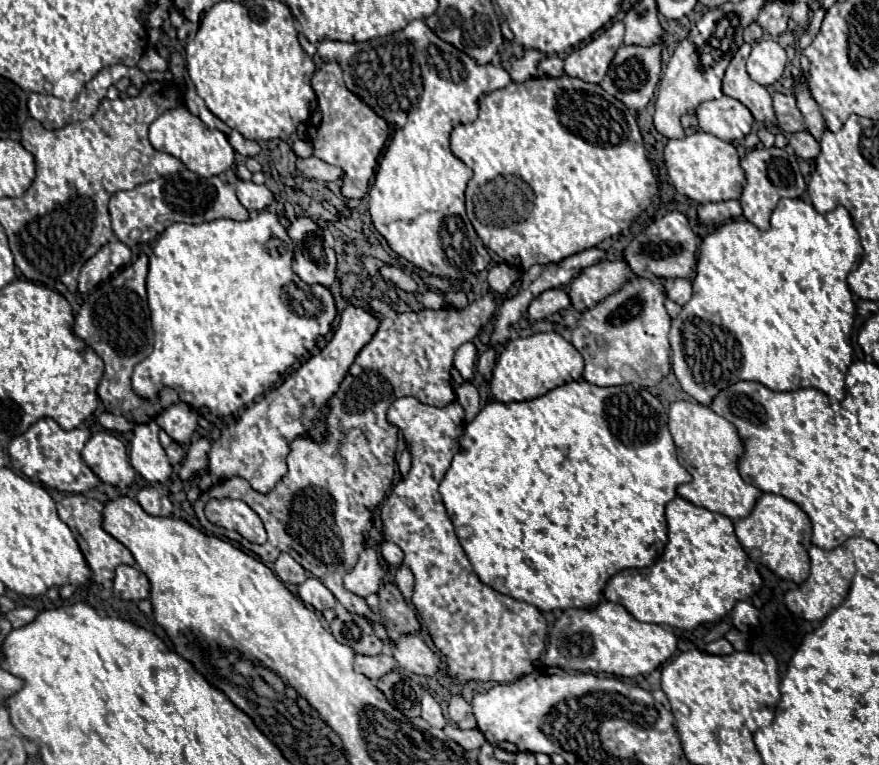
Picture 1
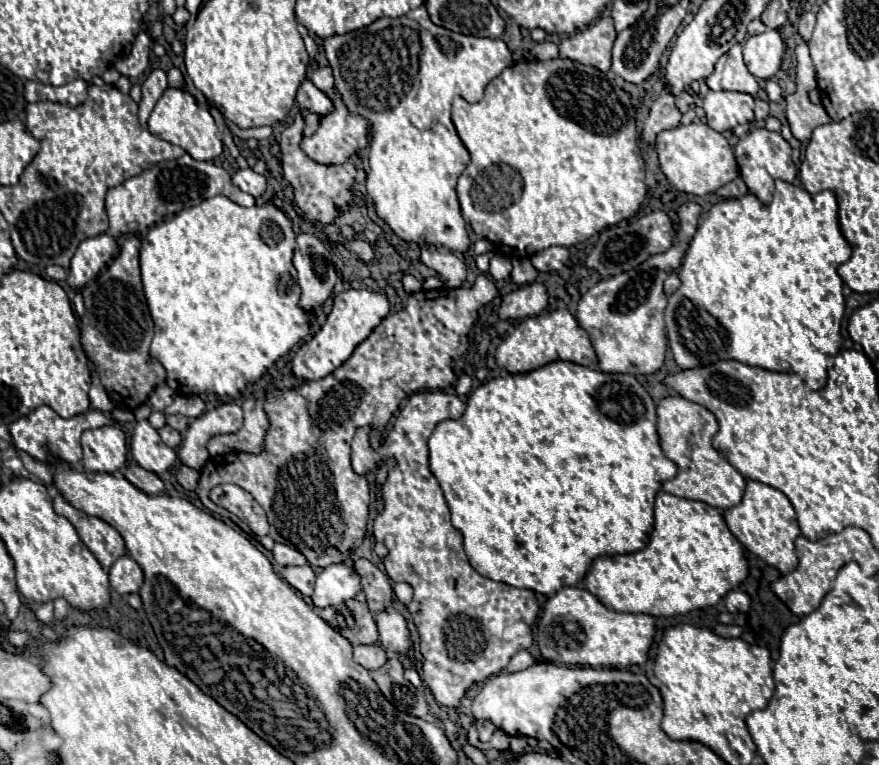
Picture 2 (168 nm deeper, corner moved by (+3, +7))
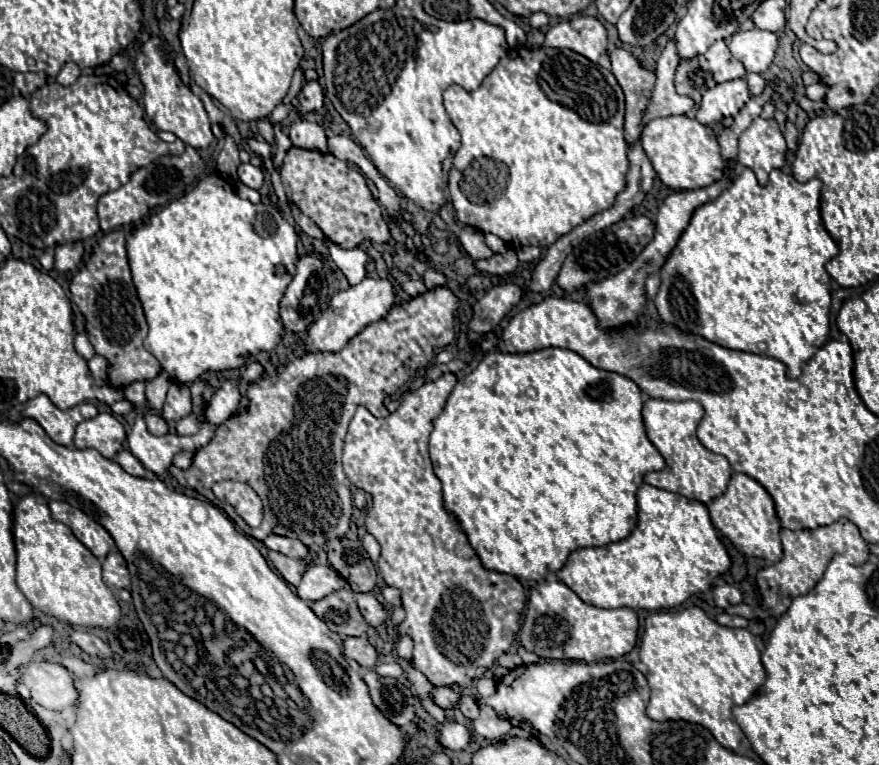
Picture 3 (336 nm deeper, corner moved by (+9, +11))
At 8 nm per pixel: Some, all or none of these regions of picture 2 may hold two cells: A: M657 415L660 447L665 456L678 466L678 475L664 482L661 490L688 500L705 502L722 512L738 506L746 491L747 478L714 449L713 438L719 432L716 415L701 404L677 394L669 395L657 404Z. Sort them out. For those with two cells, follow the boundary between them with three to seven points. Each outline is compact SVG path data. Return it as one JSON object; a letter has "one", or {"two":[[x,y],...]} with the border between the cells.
{"A":"one"}

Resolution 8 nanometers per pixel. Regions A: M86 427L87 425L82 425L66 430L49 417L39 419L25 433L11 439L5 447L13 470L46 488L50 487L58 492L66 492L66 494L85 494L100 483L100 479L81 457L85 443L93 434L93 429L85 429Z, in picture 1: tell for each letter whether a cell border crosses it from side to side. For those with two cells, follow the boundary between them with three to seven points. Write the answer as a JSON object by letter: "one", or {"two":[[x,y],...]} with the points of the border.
{"A":"one"}

